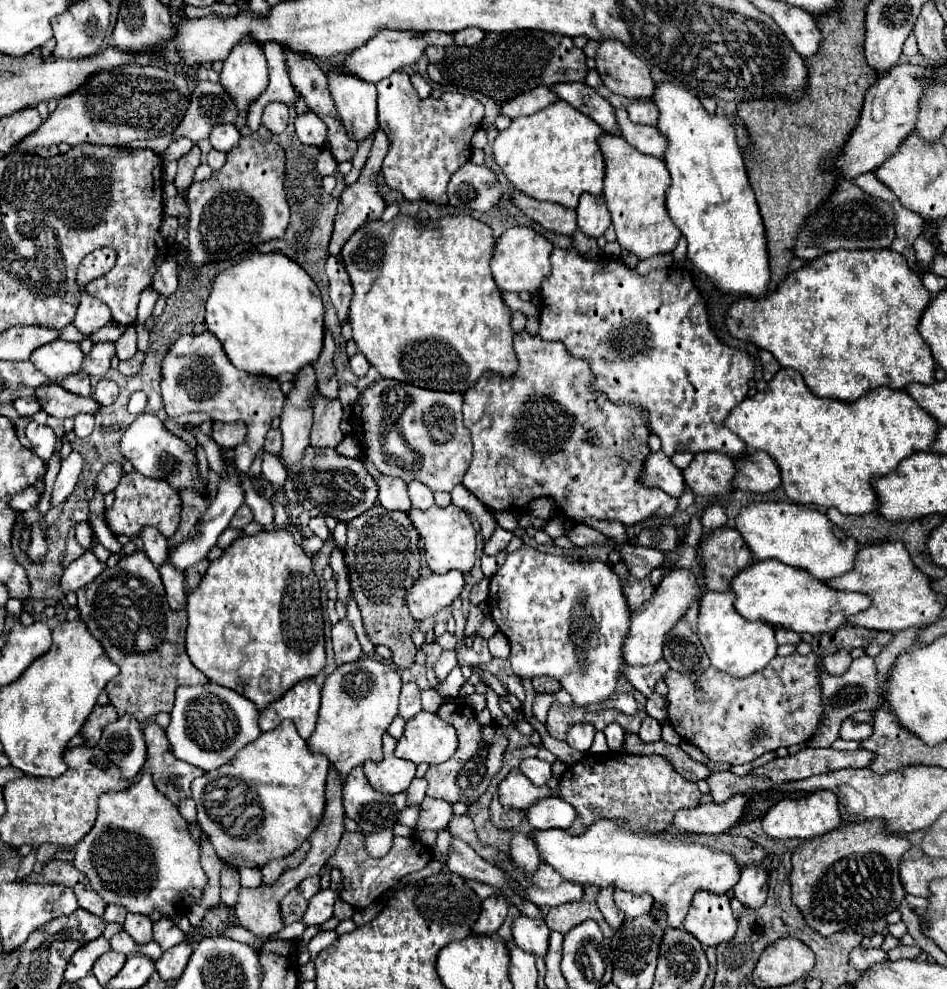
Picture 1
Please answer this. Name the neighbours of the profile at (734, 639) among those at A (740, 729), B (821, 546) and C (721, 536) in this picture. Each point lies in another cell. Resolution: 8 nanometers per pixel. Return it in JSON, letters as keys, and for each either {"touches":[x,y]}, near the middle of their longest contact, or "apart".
{"A":{"touches":[741,677]},"B":"apart","C":{"touches":[717,591]}}

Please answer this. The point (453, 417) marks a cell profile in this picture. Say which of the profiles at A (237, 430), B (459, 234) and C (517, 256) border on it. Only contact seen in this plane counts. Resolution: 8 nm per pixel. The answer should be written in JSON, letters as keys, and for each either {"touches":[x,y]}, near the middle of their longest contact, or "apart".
{"A":"apart","B":{"touches":[420,386]},"C":"apart"}

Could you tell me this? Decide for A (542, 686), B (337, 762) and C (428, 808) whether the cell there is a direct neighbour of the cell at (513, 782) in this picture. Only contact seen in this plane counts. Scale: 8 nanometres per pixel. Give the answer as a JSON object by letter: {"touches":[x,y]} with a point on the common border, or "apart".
{"A":"apart","B":"apart","C":"apart"}

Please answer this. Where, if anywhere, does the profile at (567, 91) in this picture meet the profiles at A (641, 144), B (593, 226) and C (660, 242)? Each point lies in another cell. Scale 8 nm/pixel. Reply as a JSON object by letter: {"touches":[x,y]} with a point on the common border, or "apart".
{"A":{"touches":[618,123]},"B":"apart","C":{"touches":[612,134]}}

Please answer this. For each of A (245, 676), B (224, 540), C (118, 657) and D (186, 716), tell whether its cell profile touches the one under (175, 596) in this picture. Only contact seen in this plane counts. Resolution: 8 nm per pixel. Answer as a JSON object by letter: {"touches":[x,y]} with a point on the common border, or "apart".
{"A":{"touches":[186,599]},"B":"apart","C":{"touches":[165,592]},"D":"apart"}

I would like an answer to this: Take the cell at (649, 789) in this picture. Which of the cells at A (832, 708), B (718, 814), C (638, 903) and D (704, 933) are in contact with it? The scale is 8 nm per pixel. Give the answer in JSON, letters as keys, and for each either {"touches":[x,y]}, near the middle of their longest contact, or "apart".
{"A":"apart","B":{"touches":[681,809]},"C":"apart","D":"apart"}

